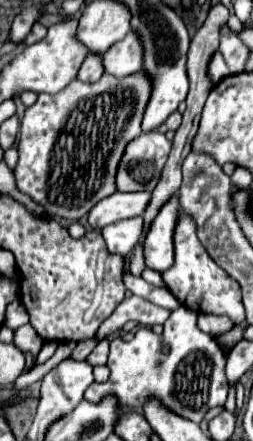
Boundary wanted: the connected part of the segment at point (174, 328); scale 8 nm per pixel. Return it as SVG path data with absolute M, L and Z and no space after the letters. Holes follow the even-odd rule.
M180 304L178 310L174 310L166 320L162 336L154 334L150 328L140 326L130 342L114 338L110 342L108 356L110 378L104 384L92 384L86 390L84 398L88 402L100 402L104 400L104 396L116 396L120 408L138 410L138 404L144 406L144 402L156 396L162 406L168 406L168 410L176 410L178 416L202 424L204 414L210 408L222 406L226 402L228 380L224 372L226 358L216 338L204 334L198 328L196 318L196 312ZM162 342L170 344L170 354L162 354Z

